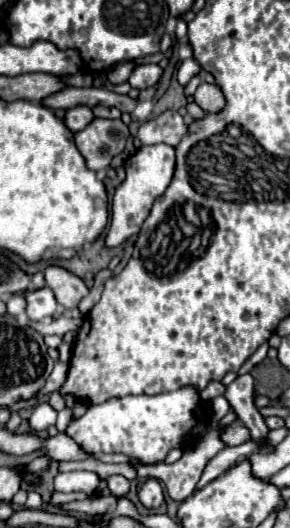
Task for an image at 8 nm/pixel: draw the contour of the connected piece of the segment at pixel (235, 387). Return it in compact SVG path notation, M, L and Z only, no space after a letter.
M240 374L232 384L226 386L224 390L224 396L226 400L230 402L230 406L236 410L238 418L246 424L246 428L250 430L252 438L256 442L262 444L262 450L272 450L272 446L264 444L264 436L268 432L268 426L264 424L264 418L260 416L258 408L254 406L254 400L252 400L252 394L254 394L254 380L250 374Z

